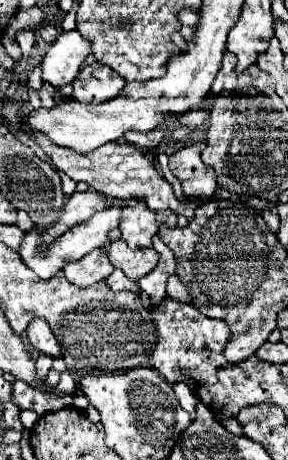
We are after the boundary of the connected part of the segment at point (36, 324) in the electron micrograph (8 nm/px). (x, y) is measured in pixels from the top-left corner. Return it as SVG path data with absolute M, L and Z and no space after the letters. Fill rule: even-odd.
M35 318L27 326L27 338L29 338L31 346L35 350L39 350L41 354L49 354L53 358L59 358L61 356L61 346L59 346L55 334L51 332L49 324L43 318Z

